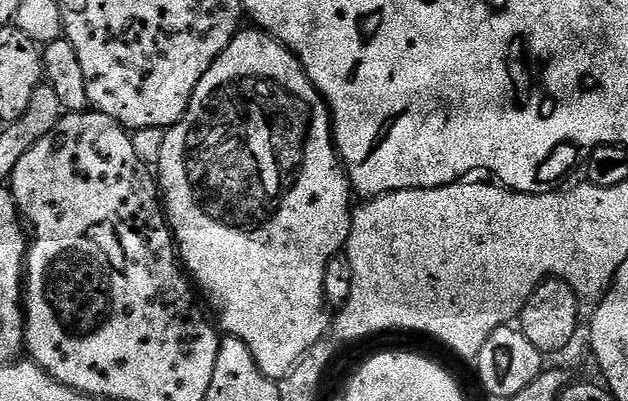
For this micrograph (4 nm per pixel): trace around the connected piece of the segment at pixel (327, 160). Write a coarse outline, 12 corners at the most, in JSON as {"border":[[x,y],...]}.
{"border":[[237,31],[164,131],[180,262],[279,381],[354,192],[288,48]]}

